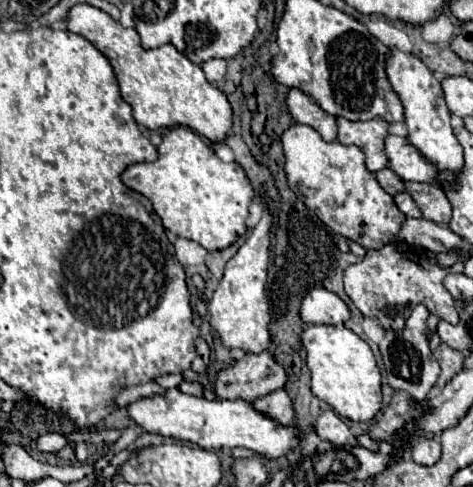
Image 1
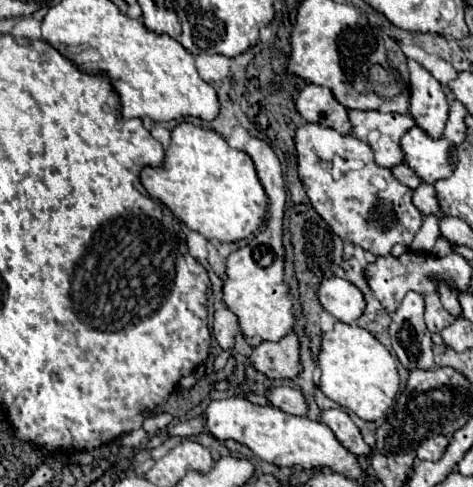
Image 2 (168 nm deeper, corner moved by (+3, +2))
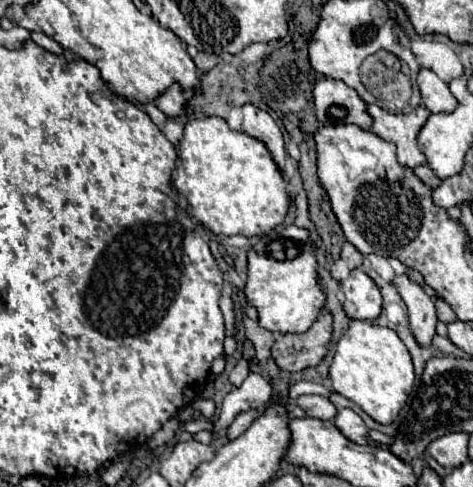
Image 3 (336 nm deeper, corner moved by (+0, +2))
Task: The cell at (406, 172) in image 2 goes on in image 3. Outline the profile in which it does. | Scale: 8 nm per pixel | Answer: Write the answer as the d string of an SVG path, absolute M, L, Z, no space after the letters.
M419 165L419 167L415 167L413 171L415 171L415 175L417 175L423 183L427 183L427 185L429 185L429 187L433 187L433 189L441 183L441 179L439 179L439 177L435 177L435 173L433 173L427 165Z

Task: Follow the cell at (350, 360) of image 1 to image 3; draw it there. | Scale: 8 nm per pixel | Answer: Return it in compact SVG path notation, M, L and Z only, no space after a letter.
M355 319L337 345L337 353L329 367L329 379L335 393L357 403L377 423L389 425L405 405L415 373L409 351L393 329Z

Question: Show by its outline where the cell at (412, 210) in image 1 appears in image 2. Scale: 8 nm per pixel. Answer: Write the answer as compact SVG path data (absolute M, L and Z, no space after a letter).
M422 183L422 185L414 191L414 203L416 203L416 207L420 209L422 215L440 213L436 189L434 189L434 185L430 185L430 183Z

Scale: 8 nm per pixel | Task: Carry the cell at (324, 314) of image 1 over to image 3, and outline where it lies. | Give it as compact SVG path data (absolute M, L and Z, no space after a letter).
M353 269L349 277L341 281L341 291L345 295L343 309L351 319L373 321L381 313L381 293L361 269Z

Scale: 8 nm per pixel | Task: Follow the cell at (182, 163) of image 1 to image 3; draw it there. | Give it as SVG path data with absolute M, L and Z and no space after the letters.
M219 117L191 119L179 143L179 165L173 187L193 209L193 217L215 235L255 237L277 227L289 209L285 181L273 163L267 147L245 135L231 131Z

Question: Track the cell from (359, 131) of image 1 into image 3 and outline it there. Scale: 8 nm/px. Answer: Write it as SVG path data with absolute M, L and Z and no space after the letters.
M369 105L367 113L373 119L371 131L383 141L389 141L397 147L397 159L405 167L417 167L425 163L425 155L417 147L417 133L431 115L423 105L413 109L407 115L393 115L377 105Z

